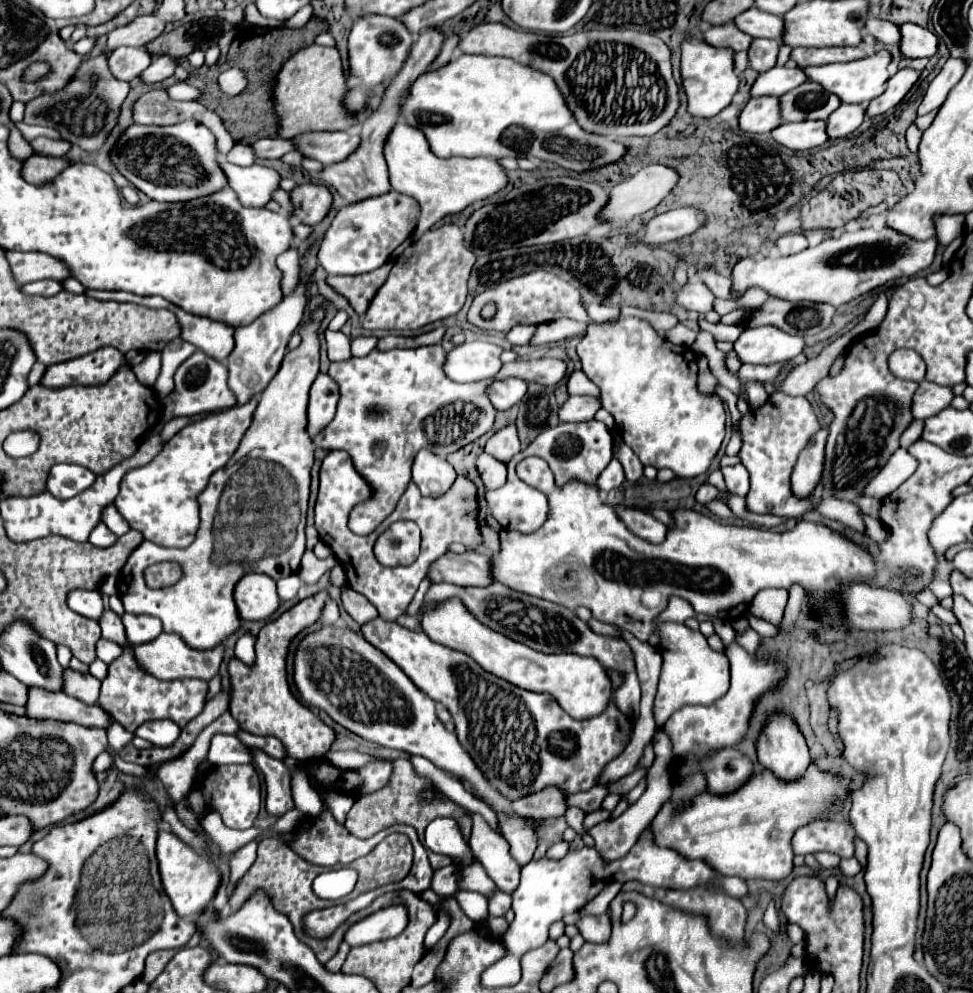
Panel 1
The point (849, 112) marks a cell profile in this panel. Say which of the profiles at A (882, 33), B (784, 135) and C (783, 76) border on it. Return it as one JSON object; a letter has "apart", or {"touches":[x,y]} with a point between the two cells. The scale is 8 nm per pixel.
{"A":"apart","B":{"touches":[826,130]},"C":"apart"}

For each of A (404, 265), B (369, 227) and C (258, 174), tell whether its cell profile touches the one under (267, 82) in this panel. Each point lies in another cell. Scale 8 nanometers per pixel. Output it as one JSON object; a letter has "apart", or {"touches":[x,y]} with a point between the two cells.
{"A":"apart","B":"apart","C":"apart"}

